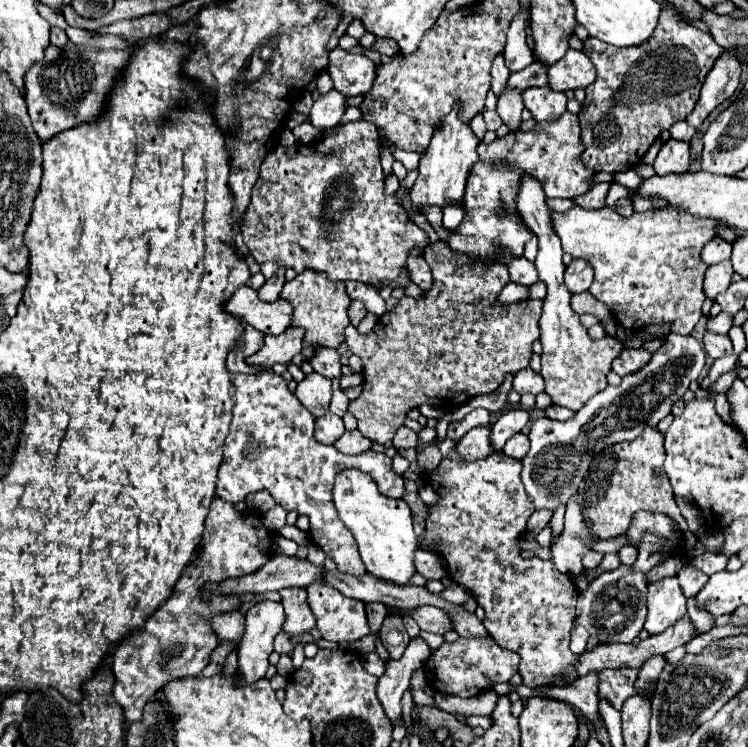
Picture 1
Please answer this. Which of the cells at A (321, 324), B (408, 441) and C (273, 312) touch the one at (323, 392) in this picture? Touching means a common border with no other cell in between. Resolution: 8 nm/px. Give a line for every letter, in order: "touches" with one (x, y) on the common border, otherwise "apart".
A: apart
B: apart
C: apart

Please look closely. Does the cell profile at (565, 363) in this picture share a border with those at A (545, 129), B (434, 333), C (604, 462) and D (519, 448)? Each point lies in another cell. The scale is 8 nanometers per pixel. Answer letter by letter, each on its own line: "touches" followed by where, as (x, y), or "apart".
A: touches (517, 195)
B: touches (539, 319)
C: apart
D: apart

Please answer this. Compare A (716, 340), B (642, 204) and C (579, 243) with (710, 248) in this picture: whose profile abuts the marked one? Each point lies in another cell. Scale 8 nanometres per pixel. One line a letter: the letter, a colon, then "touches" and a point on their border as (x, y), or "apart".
A: apart
B: apart
C: touches (702, 250)

